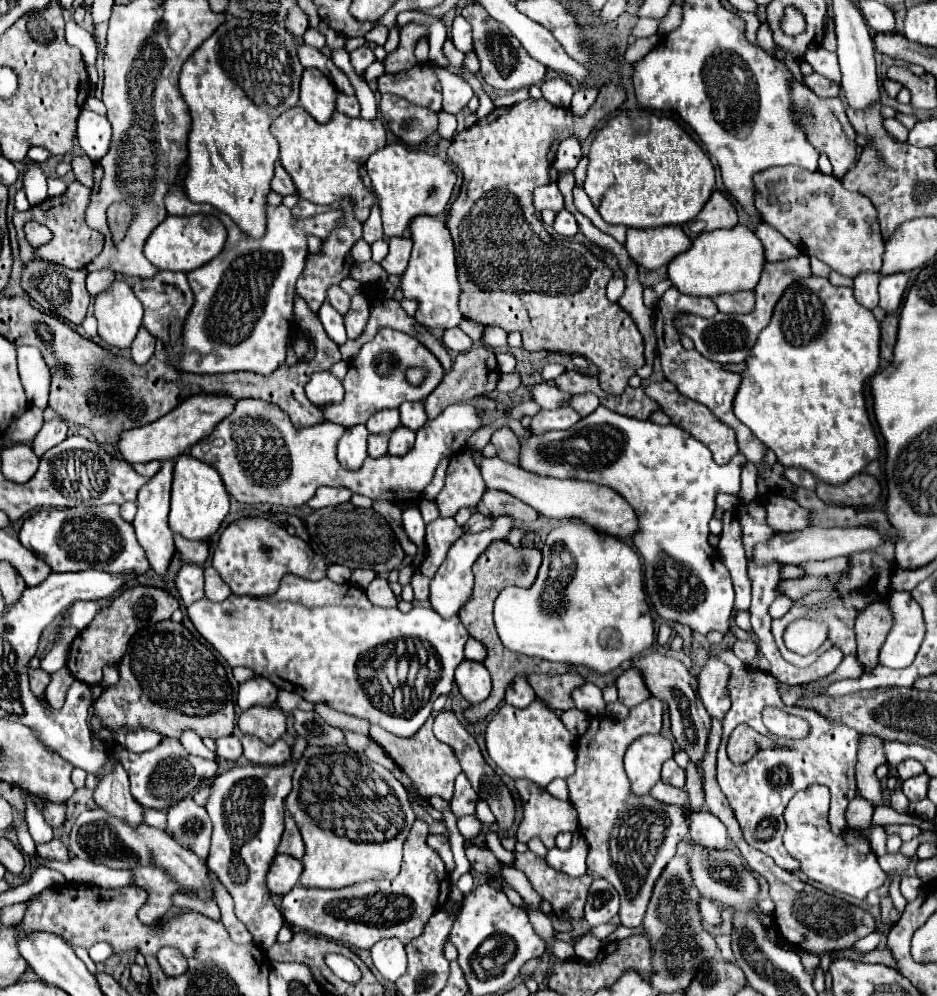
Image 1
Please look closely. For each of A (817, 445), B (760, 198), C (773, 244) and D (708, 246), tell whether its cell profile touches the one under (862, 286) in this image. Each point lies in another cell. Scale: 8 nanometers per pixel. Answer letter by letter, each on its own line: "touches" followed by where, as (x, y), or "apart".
A: touches (858, 302)
B: touches (865, 271)
C: apart
D: apart

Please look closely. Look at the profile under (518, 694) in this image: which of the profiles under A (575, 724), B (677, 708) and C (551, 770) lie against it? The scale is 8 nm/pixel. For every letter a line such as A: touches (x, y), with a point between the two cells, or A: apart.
A: apart
B: apart
C: touches (518, 706)

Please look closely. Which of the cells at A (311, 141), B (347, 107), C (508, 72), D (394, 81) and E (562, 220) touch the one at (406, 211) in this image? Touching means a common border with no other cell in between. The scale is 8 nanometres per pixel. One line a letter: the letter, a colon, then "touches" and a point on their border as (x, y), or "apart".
A: touches (374, 152)
B: apart
C: apart
D: apart
E: apart

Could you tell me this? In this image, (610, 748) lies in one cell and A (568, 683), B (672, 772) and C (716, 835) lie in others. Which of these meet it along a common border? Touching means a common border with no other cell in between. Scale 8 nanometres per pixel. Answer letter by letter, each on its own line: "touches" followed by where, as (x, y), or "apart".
A: apart
B: apart
C: touches (688, 825)

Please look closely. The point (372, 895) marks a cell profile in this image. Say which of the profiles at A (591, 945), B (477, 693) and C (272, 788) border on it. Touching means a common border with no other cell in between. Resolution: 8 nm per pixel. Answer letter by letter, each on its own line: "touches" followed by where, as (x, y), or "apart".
A: apart
B: apart
C: touches (282, 915)

